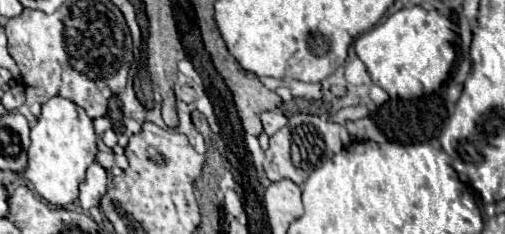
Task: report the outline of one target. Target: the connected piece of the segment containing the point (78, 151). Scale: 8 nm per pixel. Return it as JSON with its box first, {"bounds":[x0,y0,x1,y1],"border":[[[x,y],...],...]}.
{"bounds":[22,96,96,206],"border":[[[52,96],[40,112],[38,122],[32,126],[30,132],[30,148],[28,148],[28,170],[22,174],[24,178],[28,178],[32,182],[32,186],[36,188],[36,192],[50,204],[54,206],[66,206],[70,202],[74,202],[78,198],[78,184],[84,180],[88,164],[94,162],[96,156],[96,132],[94,132],[94,124],[88,118],[88,114],[76,106],[72,100],[62,98],[62,96]]]}

